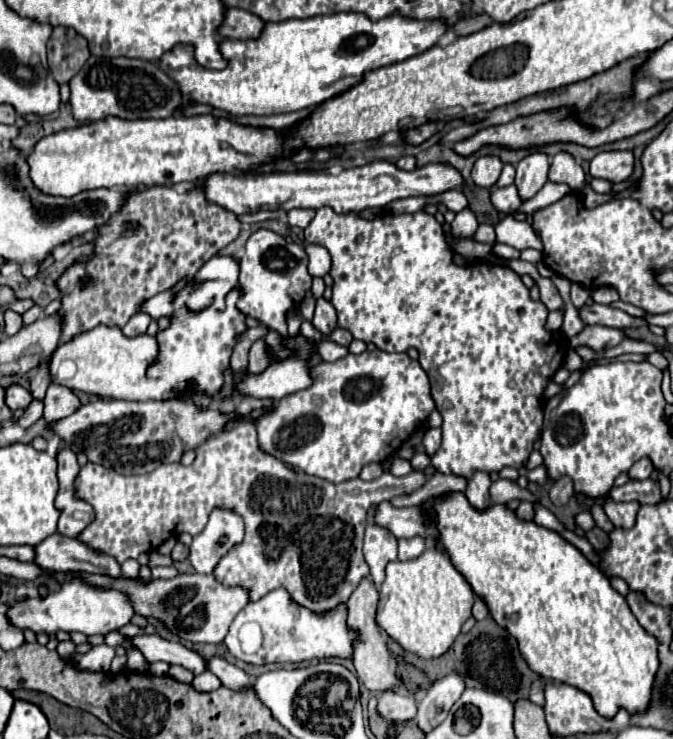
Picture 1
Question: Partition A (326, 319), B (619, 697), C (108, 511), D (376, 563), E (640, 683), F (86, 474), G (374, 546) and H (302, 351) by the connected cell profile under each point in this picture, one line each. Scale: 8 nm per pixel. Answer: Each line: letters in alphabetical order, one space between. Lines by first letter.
A
B E
C F
D G
H

